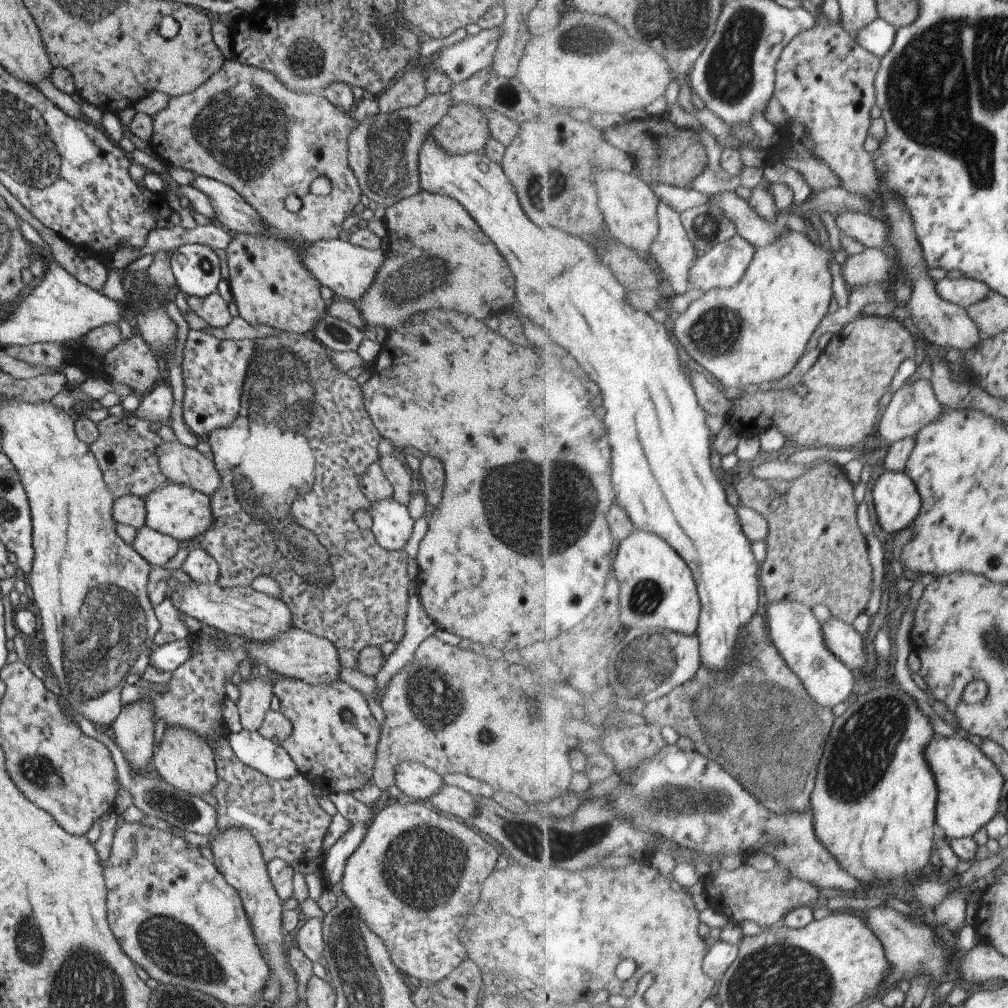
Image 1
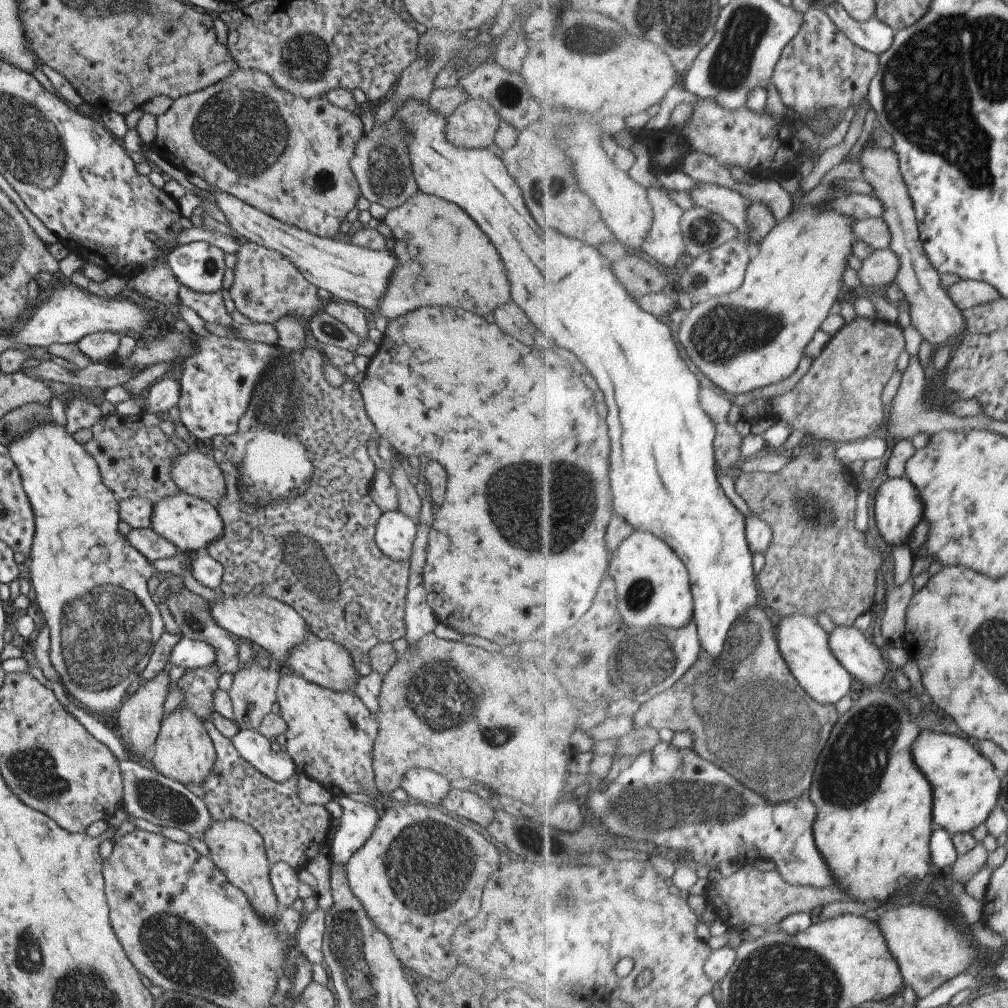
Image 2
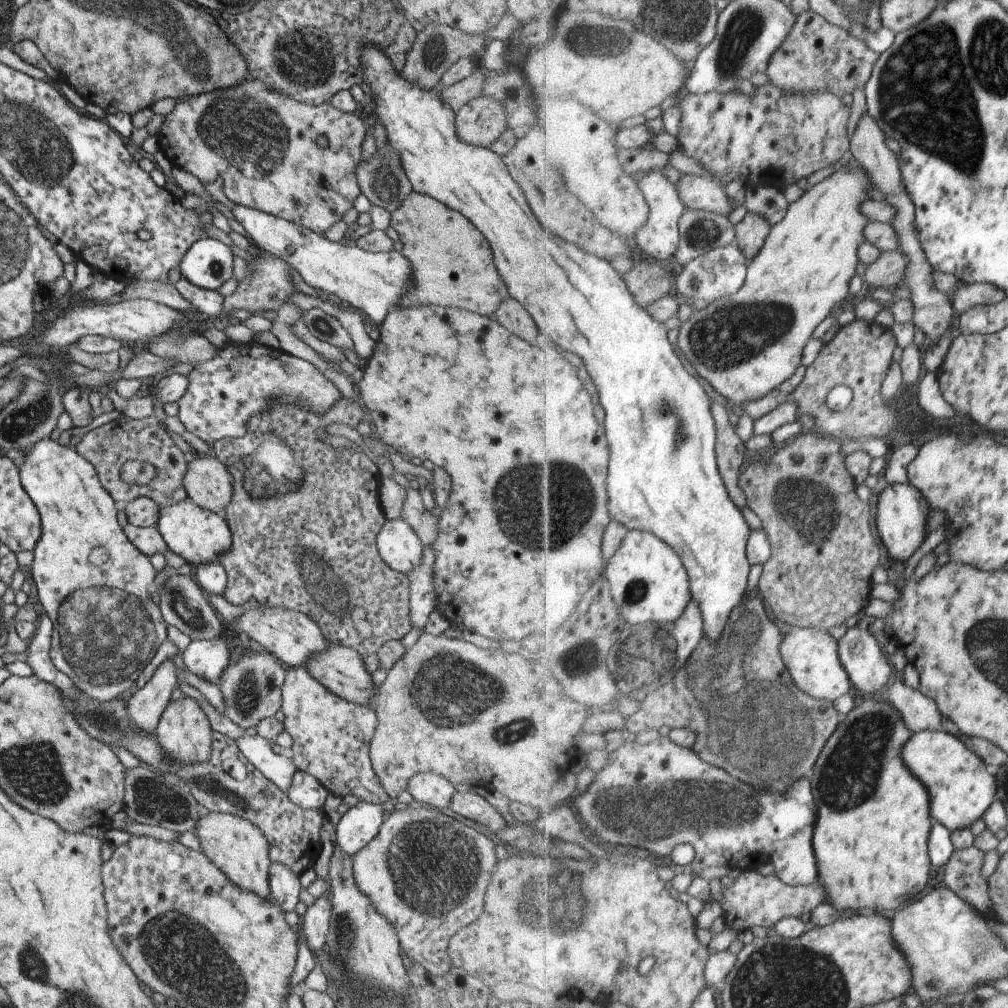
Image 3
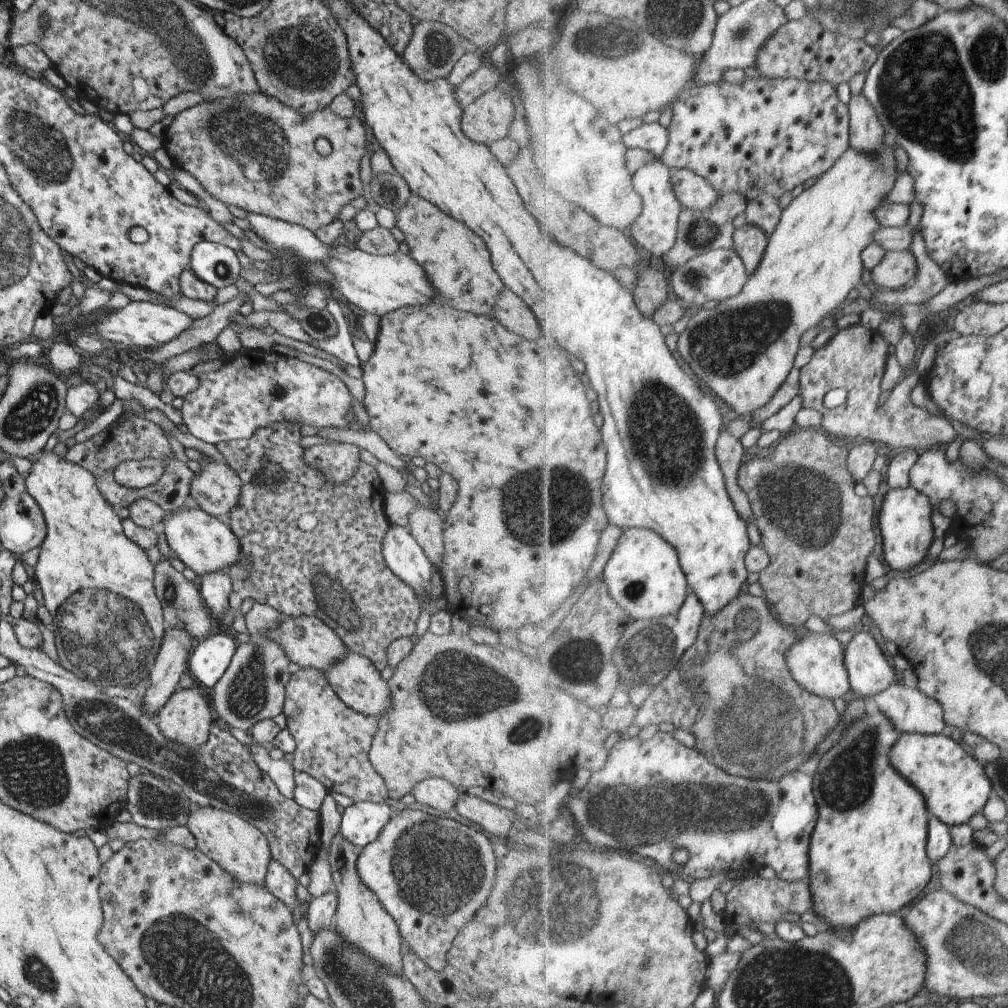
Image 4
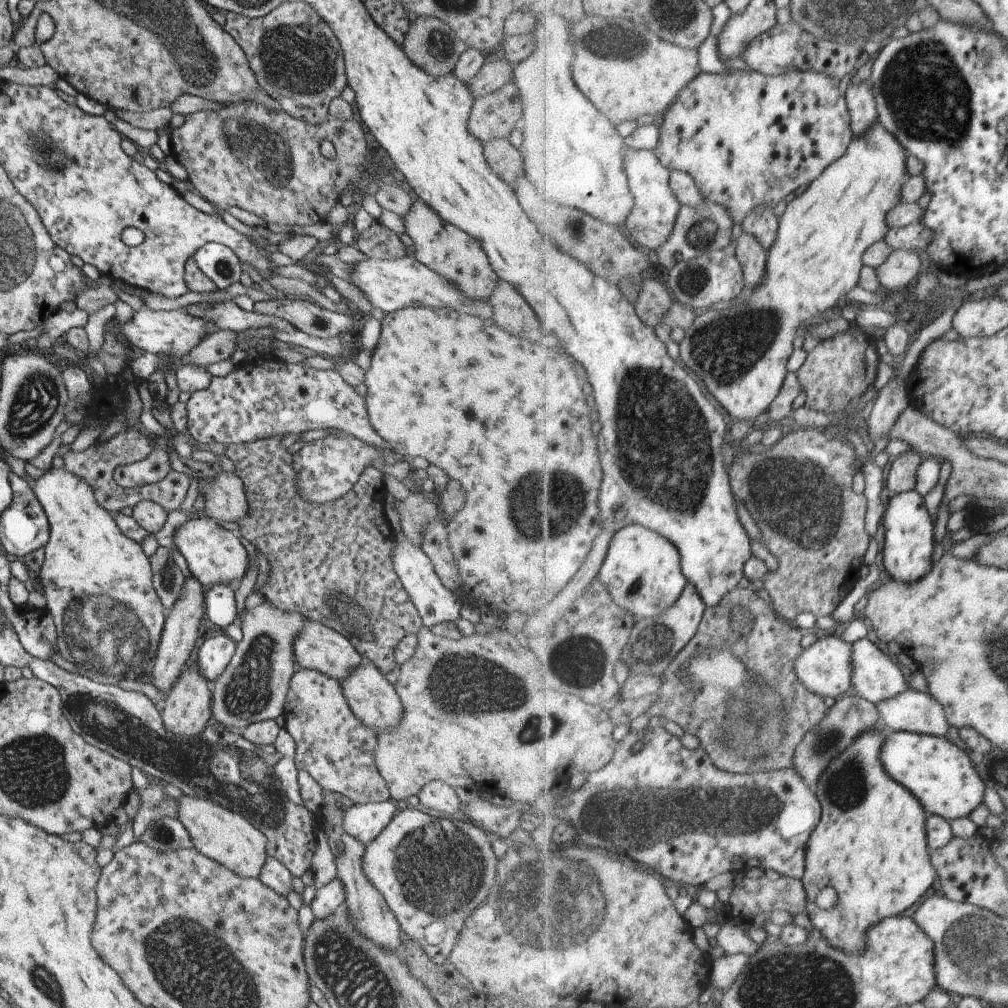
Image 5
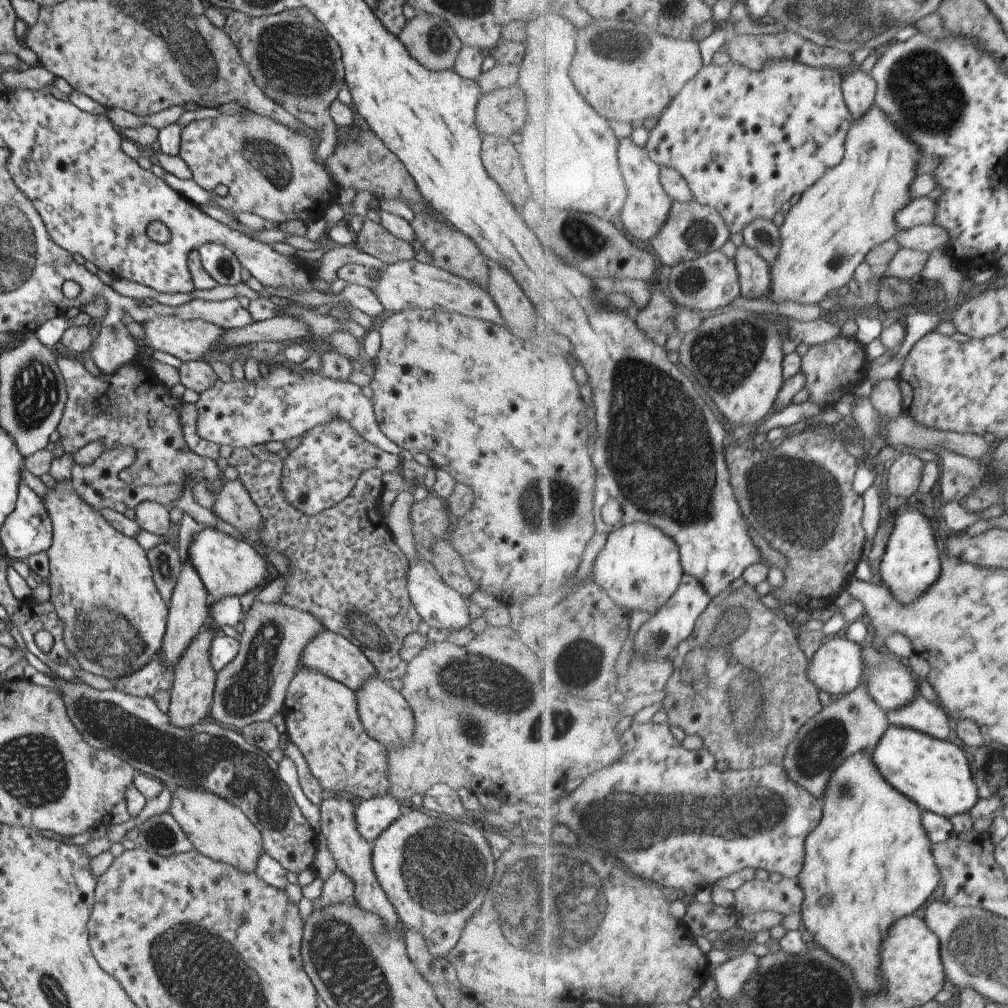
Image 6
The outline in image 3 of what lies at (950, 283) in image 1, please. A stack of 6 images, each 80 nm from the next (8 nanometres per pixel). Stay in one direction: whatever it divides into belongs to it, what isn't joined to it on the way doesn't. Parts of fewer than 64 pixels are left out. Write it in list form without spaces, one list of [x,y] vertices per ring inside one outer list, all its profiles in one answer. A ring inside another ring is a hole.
[[[993,283],[959,284],[953,296],[953,307],[960,314],[977,305],[994,305],[1006,299],[1006,290]]]

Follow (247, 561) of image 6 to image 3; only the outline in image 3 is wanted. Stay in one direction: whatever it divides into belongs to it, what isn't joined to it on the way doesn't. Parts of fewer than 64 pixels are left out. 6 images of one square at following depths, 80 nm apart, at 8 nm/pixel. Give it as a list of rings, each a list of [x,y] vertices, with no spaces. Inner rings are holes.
[[[189,499],[160,508],[155,527],[166,548],[181,556],[193,569],[197,565],[217,562],[220,554],[225,553],[232,543],[223,515],[198,507]]]

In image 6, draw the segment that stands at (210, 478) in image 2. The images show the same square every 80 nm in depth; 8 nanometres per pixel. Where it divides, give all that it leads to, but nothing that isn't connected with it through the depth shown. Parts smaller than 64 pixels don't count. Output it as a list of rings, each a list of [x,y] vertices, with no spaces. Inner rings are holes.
[[[222,478],[221,490],[214,494],[212,508],[223,522],[236,530],[258,530],[264,520],[251,500],[245,487],[238,481],[227,481]]]

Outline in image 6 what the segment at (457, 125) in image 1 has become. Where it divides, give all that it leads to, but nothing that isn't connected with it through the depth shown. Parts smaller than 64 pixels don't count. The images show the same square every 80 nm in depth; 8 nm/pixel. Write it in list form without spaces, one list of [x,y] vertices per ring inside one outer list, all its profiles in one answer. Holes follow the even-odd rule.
[[[517,84],[481,94],[476,102],[474,123],[481,134],[513,136],[525,118],[525,98]]]

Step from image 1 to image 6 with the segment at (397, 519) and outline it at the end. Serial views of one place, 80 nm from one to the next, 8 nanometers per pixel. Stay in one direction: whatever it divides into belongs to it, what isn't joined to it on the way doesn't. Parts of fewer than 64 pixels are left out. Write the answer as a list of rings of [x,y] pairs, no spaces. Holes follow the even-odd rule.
[[[418,558],[417,562],[408,561],[406,579],[406,589],[408,590],[411,604],[416,608],[417,614],[419,614],[425,624],[438,628],[441,632],[451,632],[452,630],[461,630],[461,628],[467,627],[469,622],[471,622],[467,611],[467,601],[443,582],[431,562],[428,563],[421,560],[421,558]]]

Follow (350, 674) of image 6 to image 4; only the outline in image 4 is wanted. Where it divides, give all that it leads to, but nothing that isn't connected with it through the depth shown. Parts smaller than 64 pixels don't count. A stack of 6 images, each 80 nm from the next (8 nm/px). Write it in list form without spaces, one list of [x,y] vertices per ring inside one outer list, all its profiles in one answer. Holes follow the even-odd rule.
[[[286,616],[266,634],[275,644],[281,645],[293,668],[314,668],[327,671],[350,652],[346,644],[321,619],[314,616]]]

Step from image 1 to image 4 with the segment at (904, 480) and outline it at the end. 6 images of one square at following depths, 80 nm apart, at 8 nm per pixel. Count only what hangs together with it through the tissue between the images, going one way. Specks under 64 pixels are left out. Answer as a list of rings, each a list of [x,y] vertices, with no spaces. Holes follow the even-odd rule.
[[[913,485],[904,489],[891,489],[885,494],[879,512],[880,534],[883,538],[883,553],[891,569],[911,570],[921,564],[933,542],[933,522],[931,522],[932,501],[925,493],[919,492]]]

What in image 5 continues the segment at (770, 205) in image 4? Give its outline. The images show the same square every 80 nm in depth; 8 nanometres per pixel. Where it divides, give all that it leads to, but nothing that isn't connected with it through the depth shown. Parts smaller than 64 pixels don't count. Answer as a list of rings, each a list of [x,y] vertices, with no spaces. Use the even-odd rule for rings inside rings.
[[[755,207],[744,220],[743,232],[754,236],[769,254],[778,237],[780,219],[773,214],[773,209]]]

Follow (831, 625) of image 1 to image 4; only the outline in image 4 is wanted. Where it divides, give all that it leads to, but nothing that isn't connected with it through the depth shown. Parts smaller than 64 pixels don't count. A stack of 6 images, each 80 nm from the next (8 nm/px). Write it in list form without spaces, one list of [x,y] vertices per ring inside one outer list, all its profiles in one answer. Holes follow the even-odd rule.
[[[859,631],[845,647],[846,665],[855,694],[876,697],[900,681],[900,674],[891,666],[871,634]]]

